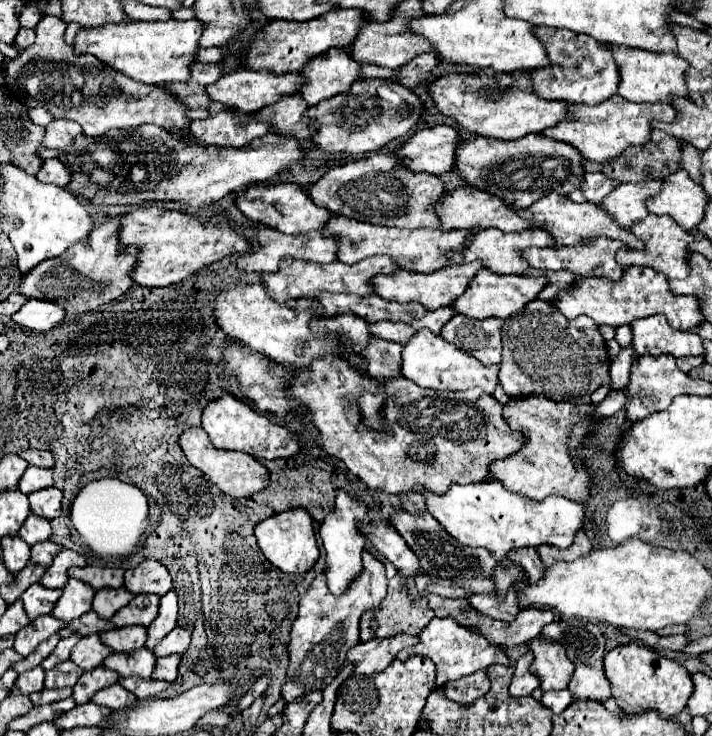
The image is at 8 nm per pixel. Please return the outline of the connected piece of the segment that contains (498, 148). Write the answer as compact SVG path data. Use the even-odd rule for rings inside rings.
M525 135L515 141L501 141L493 137L477 137L461 141L457 149L457 169L469 185L499 195L505 201L515 203L519 209L529 207L541 197L549 195L549 189L569 195L579 189L585 177L585 157L567 143L549 139L545 135Z

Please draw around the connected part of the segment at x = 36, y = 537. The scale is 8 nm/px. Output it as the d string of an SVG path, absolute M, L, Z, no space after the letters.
M29 515L19 529L19 537L31 547L33 543L41 543L51 537L51 525L49 525L49 521L45 521L37 515Z

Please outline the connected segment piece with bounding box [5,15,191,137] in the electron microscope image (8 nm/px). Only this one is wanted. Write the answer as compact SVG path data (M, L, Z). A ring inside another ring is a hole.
M41 17L35 27L35 43L7 63L7 85L13 93L21 95L29 107L47 107L55 119L73 119L89 137L105 135L109 129L131 129L145 123L169 129L169 133L189 129L191 119L187 117L187 107L177 95L169 95L163 85L137 83L105 67L105 63L93 55L77 55L63 39L65 27L65 21L59 17Z

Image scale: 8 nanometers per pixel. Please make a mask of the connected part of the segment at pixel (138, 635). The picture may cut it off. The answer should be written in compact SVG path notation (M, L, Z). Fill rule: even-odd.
M119 627L107 633L101 633L101 643L111 647L113 651L131 653L135 649L145 647L147 629L145 627Z

